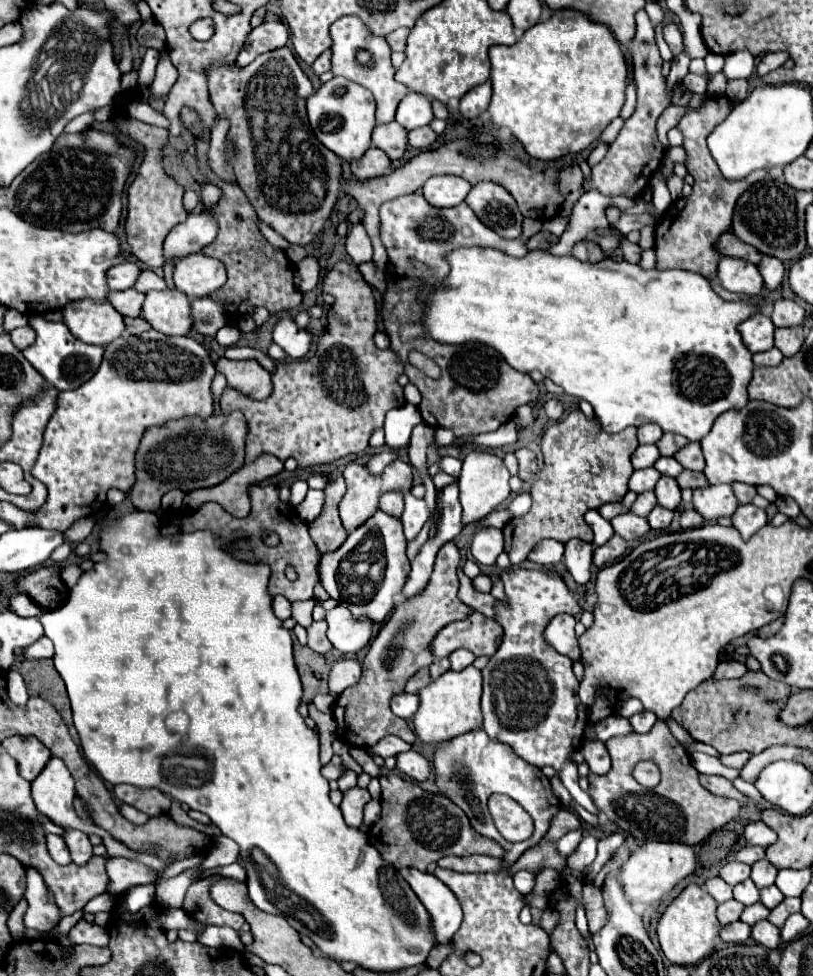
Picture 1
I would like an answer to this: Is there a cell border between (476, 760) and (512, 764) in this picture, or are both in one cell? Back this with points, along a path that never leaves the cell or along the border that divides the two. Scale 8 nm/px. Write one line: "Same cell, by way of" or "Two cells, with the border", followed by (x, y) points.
Same cell, by way of (477, 769), (500, 766)

